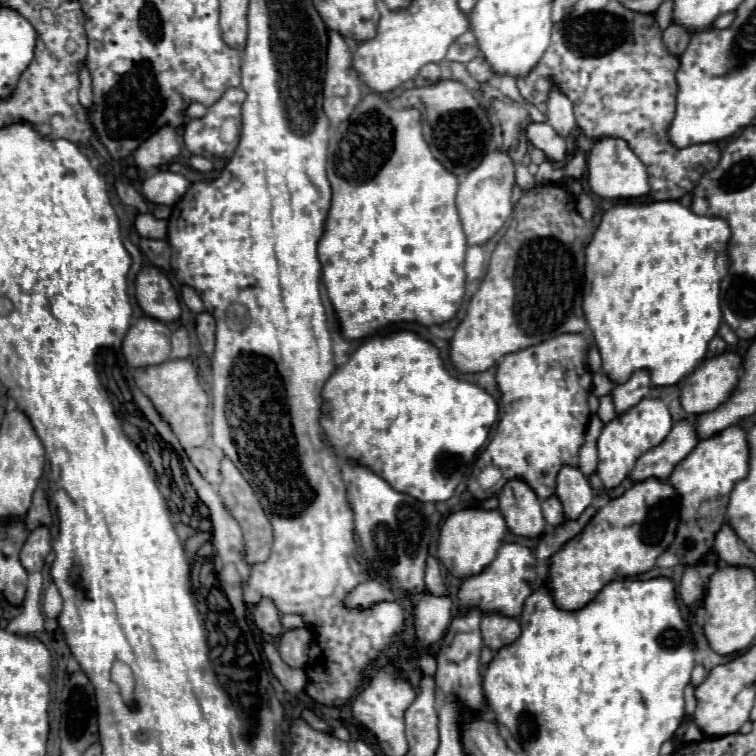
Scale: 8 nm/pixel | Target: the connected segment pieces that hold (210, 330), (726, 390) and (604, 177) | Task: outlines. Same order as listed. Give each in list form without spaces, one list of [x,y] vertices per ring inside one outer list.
[[[200,313],[196,315],[196,333],[198,333],[198,343],[208,357],[214,353],[214,319],[210,313]]]
[[[732,351],[706,359],[682,385],[682,409],[690,415],[714,411],[734,391],[740,367],[742,359]]]
[[[612,137],[594,143],[588,155],[588,183],[594,195],[608,201],[630,201],[650,193],[650,183],[644,163],[632,153],[626,141],[612,139]]]

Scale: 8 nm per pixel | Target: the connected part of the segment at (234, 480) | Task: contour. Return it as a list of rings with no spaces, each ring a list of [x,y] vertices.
[[[220,453],[220,471],[222,471],[222,477],[224,481],[218,485],[218,493],[224,495],[224,505],[226,509],[236,517],[236,521],[240,523],[242,531],[244,531],[244,547],[246,547],[246,555],[244,555],[244,561],[248,565],[254,565],[254,563],[260,563],[260,561],[266,561],[268,555],[270,555],[270,547],[272,547],[272,527],[270,527],[270,521],[264,513],[264,521],[262,521],[262,507],[260,507],[260,501],[258,497],[254,495],[252,487],[248,485],[248,481],[242,477],[242,473],[238,471],[238,467],[224,455]]]

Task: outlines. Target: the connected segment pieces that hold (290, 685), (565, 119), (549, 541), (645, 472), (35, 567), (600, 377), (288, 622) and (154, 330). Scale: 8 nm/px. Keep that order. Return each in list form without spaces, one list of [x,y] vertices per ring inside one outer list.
[[[262,643],[264,649],[264,657],[270,663],[270,671],[272,675],[284,685],[284,689],[288,693],[302,693],[306,689],[306,673],[302,669],[288,669],[288,665],[284,665],[284,661],[278,655],[278,649],[272,643]]]
[[[554,87],[550,91],[550,95],[548,95],[548,101],[546,101],[546,117],[548,117],[548,125],[556,133],[560,133],[562,137],[566,137],[568,133],[572,133],[574,127],[576,127],[574,115],[572,115],[572,101],[558,87]]]
[[[588,507],[578,519],[566,521],[564,525],[556,527],[552,533],[542,535],[542,539],[538,541],[538,547],[534,551],[534,557],[538,561],[548,561],[566,541],[570,541],[572,537],[576,537],[586,527],[586,523],[594,517],[594,513],[596,513],[596,509],[594,507]]]
[[[686,421],[674,423],[672,431],[664,439],[664,445],[658,445],[656,449],[650,449],[636,461],[636,467],[630,473],[632,481],[646,481],[650,477],[656,479],[668,479],[674,467],[696,447],[698,437],[694,433],[694,427]]]
[[[40,527],[28,535],[28,539],[20,551],[20,561],[28,573],[42,571],[44,559],[50,551],[52,551],[50,531],[48,531],[48,527]]]
[[[594,373],[594,375],[592,375],[592,393],[594,393],[596,397],[608,395],[608,393],[614,389],[614,385],[616,385],[616,383],[612,383],[604,373]]]
[[[292,613],[292,615],[282,615],[282,627],[286,629],[286,631],[290,631],[290,629],[298,629],[298,627],[310,627],[306,621],[304,621],[304,617],[302,615],[296,615],[296,613]]]
[[[142,317],[128,329],[122,353],[128,367],[160,365],[170,357],[170,329],[162,321]]]

